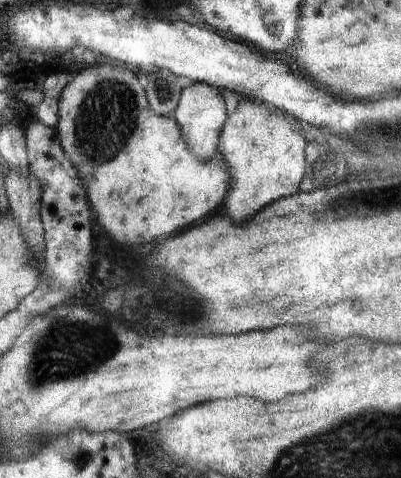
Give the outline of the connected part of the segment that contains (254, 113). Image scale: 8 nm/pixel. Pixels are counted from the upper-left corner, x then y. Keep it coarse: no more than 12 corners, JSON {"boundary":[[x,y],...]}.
{"boundary":[[241,98],[221,130],[238,223],[298,193],[300,122]]}

